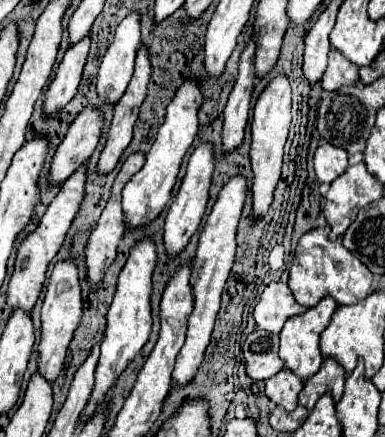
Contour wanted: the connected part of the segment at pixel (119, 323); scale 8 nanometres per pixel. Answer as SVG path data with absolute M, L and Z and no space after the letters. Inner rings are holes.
M144 237L134 243L130 249L130 257L120 271L118 287L114 293L114 301L108 309L108 323L106 323L106 335L100 345L100 361L96 367L96 385L90 397L88 407L84 409L84 415L80 421L94 415L94 409L104 401L106 393L114 385L114 379L126 369L126 365L138 355L142 345L148 341L150 329L152 329L152 313L150 313L150 295L152 295L152 275L158 263L156 255L156 243L152 237Z

